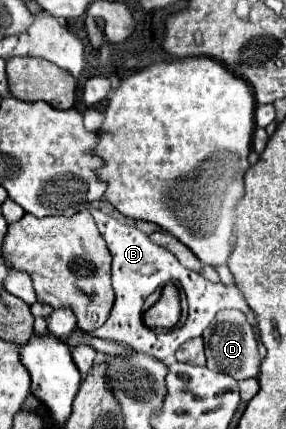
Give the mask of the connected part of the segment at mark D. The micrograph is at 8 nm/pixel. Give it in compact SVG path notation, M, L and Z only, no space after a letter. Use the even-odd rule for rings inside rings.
M219 311L219 315L211 321L207 331L203 331L203 339L205 339L207 367L211 371L229 373L237 381L259 375L261 357L257 351L257 339L255 339L253 327L247 323L247 319L241 311Z

